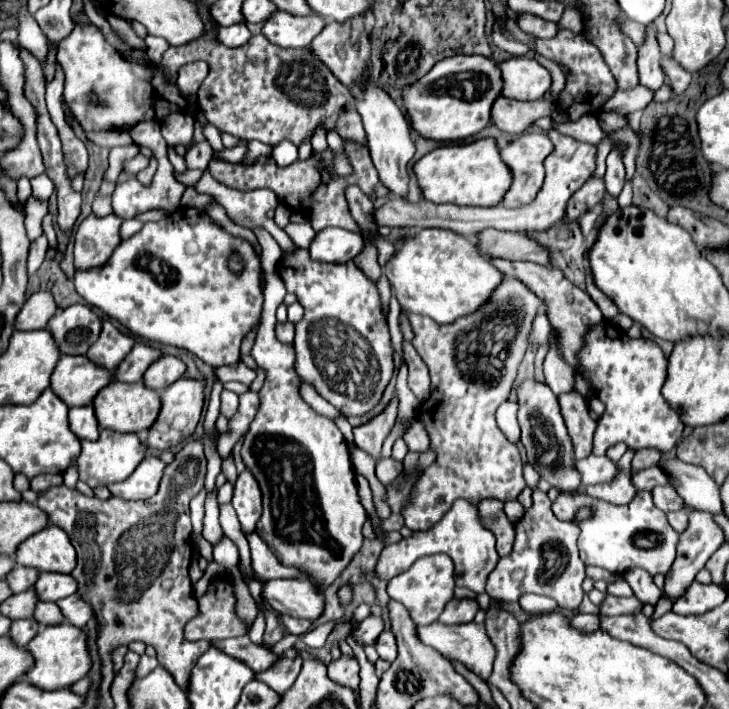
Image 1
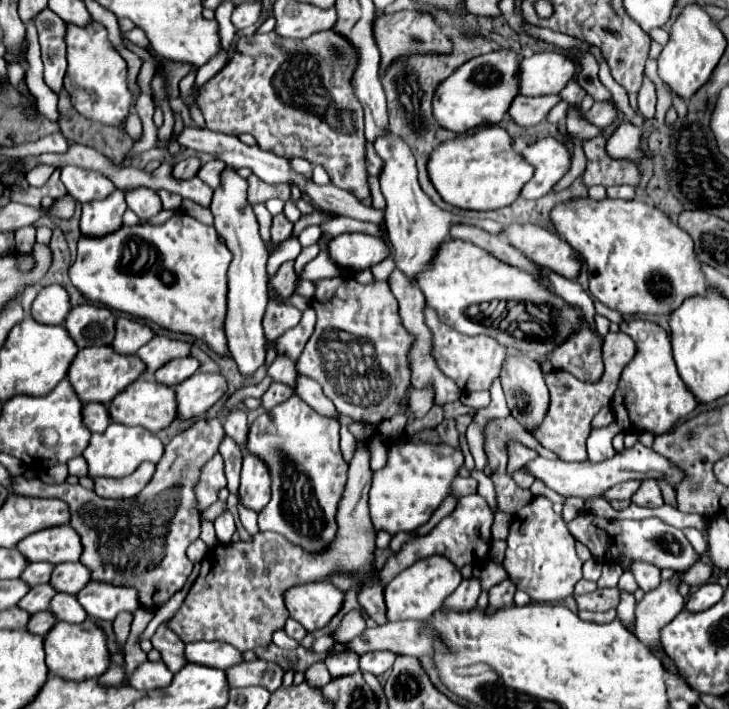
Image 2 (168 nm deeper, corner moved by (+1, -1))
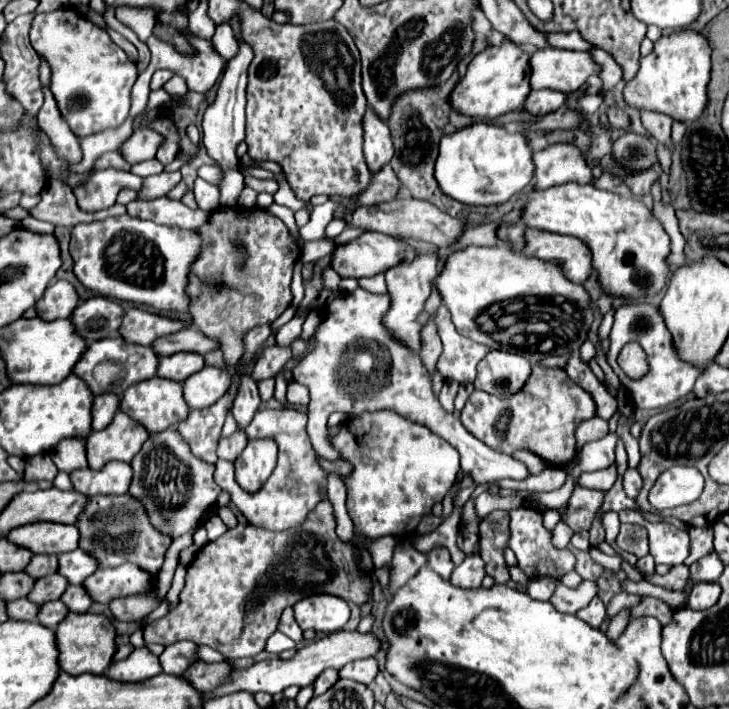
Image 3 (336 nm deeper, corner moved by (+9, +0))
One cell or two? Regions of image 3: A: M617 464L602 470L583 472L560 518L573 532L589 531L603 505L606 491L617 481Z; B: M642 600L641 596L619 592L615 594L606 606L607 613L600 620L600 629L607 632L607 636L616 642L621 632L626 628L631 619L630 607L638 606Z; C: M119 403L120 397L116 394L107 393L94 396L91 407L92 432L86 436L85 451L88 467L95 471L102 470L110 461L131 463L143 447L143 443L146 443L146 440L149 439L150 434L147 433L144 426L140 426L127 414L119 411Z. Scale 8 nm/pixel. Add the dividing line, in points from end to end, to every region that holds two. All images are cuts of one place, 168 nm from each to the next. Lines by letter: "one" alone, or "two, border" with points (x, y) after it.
A: two, border (577, 485), (591, 488), (605, 491)
B: two, border (629, 607), (621, 608), (608, 621), (606, 630)
C: two, border (118, 411), (105, 426), (92, 431)

